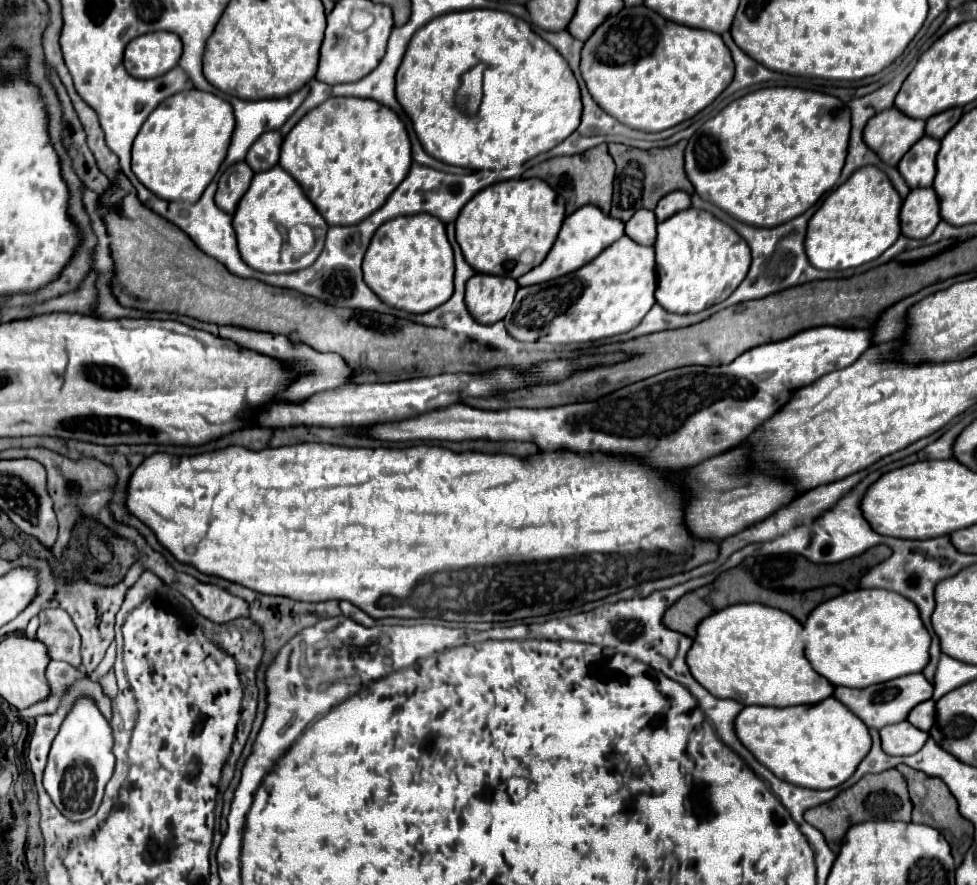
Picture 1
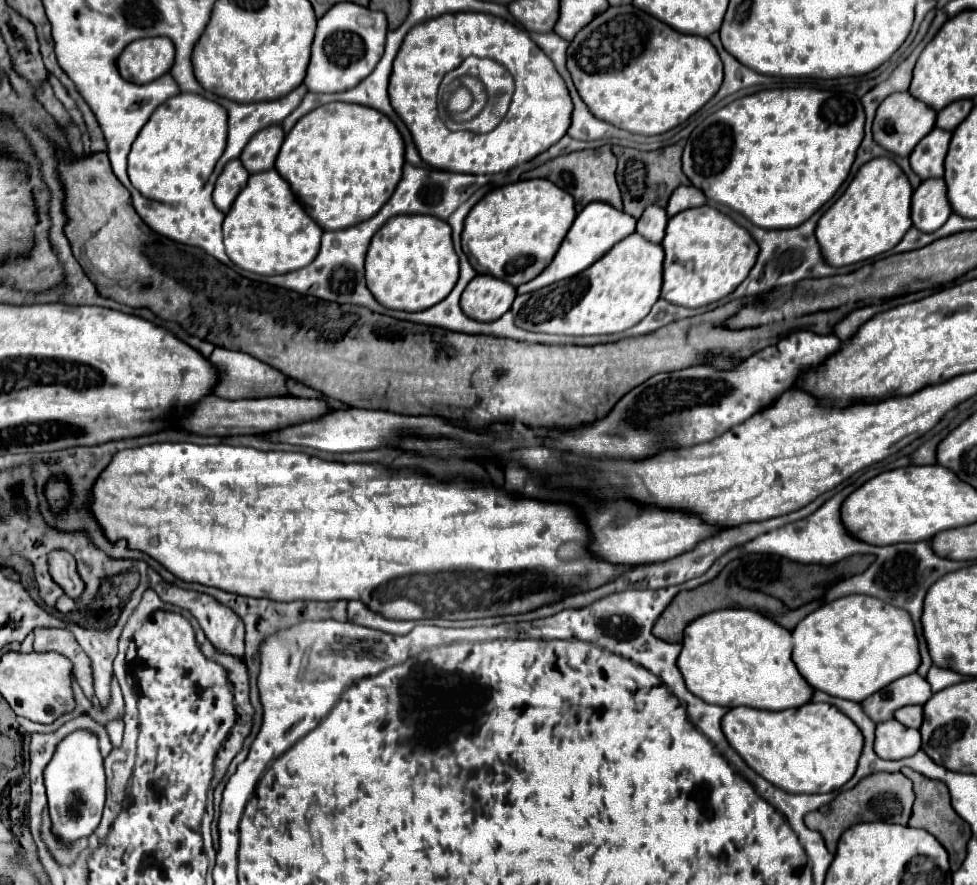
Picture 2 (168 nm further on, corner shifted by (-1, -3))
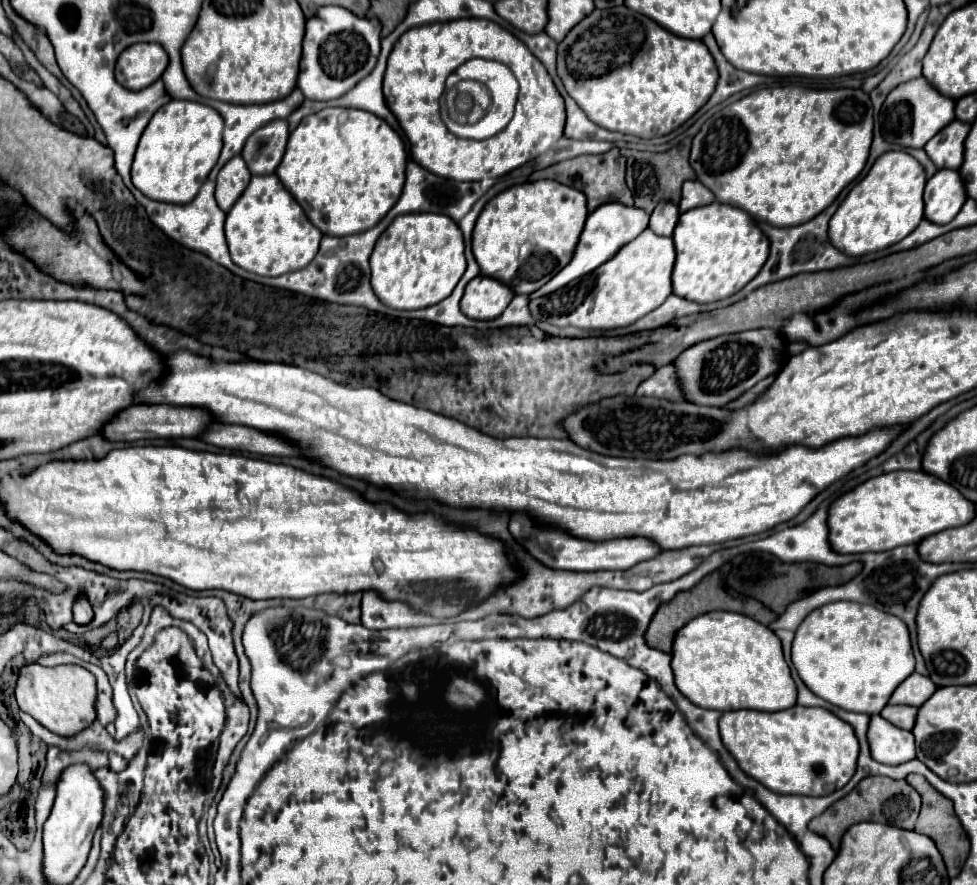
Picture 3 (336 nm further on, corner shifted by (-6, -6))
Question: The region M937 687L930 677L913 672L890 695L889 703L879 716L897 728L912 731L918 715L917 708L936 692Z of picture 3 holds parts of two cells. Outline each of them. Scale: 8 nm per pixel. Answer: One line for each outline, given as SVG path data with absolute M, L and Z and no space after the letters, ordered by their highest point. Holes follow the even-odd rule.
M913 672L909 678L900 683L890 695L890 705L922 706L936 692L937 685L930 677Z
M887 703L884 706L881 714L882 718L897 726L897 728L902 728L902 730L912 731L914 729L914 725L917 719L918 710L915 706L908 705L890 705Z

